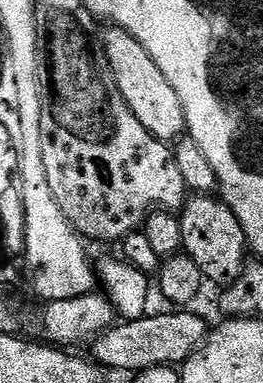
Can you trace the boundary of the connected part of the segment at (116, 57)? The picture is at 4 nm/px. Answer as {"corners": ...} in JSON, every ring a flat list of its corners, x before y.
{"corners":[[113,26,107,29,107,32,100,36,102,49,106,51,108,66,116,78,116,86,124,102,128,102,128,110,132,110,132,114,140,118,140,126,144,126,148,134,158,140,177,141,187,131,186,115,184,106,180,106,180,97,176,90,172,90,172,82,164,78,164,70,156,66,152,54,148,54,148,50,144,50,144,46,140,46,140,42,132,38,132,34]]}

